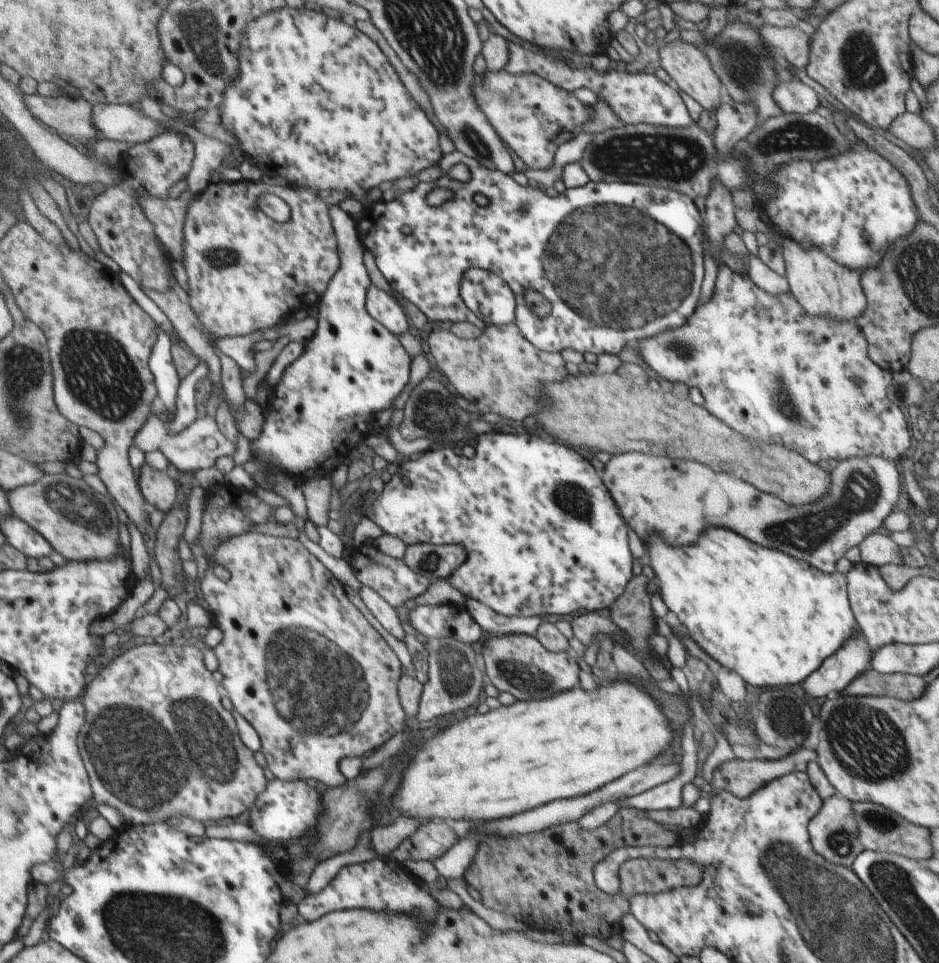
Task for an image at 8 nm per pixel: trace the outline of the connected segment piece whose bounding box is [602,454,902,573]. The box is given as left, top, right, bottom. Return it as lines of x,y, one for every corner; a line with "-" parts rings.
620,454
612,456
612,460
604,466
602,481
610,495
618,504
624,521
636,532
644,546
652,533
658,533
667,543
676,546
688,546
695,543
698,537
705,532
706,527
716,527
718,524
738,530
746,534
746,538
758,542
760,546
770,546
772,549
781,550
791,557
809,562
813,567
825,572
834,572
834,566
848,548
862,542
870,532
882,526
884,518
892,512
894,504
900,498
900,474
896,463
880,457
852,457
840,461
836,470
832,472
834,486
829,486
829,492
817,501
810,501
802,506
784,504
780,498
764,494
746,482
712,472
708,466
700,466
698,462
682,462
680,460
664,460
658,456
648,454

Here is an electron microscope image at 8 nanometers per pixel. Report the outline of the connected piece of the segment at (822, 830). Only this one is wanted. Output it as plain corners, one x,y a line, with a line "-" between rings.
840,795
827,798
809,825
809,837
812,839
814,850
826,860
848,868
865,849
858,836
856,819
853,818
853,804

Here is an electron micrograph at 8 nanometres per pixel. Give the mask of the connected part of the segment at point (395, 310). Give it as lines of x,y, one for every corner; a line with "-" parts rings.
371,284
366,297
366,308
375,319
386,325
394,334
408,330
408,320
398,301
388,292

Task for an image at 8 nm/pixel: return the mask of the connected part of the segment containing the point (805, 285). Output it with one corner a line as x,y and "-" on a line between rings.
784,236
782,238
780,249
785,260
785,277
791,293
806,314
834,317
839,321
852,321
865,312
868,298
861,285
862,272
837,263
816,245
804,248
793,238

